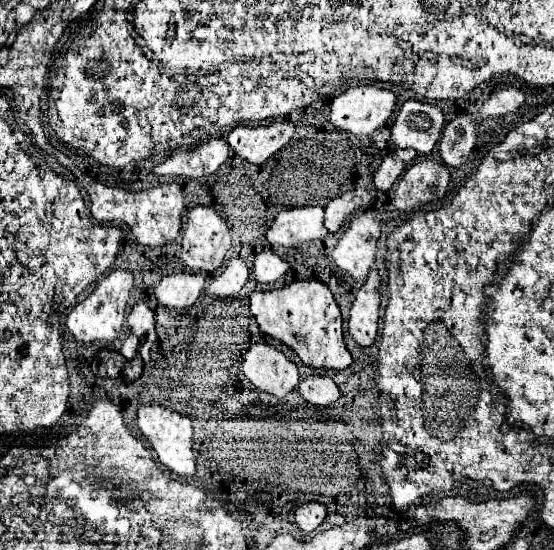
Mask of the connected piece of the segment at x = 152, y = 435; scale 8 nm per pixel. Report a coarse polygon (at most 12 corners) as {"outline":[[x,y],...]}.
{"outline":[[138,407],[138,429],[178,477],[194,475],[192,423]]}

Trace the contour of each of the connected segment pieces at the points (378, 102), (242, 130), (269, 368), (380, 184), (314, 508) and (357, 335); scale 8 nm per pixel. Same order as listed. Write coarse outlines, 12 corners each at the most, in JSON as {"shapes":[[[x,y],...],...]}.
{"shapes":[[[350,87],[330,103],[330,121],[354,135],[386,125],[396,95]],[[294,123],[234,127],[228,145],[264,163],[294,135]],[[244,345],[244,379],[302,399],[296,363],[274,345]],[[416,151],[390,153],[374,175],[374,185],[388,191],[416,159]],[[318,501],[296,509],[296,523],[312,533],[326,517],[326,507]],[[370,271],[350,309],[348,331],[370,347],[378,331],[380,275]]]}

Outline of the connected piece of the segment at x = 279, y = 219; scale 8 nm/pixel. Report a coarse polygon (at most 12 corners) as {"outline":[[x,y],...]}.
{"outline":[[324,207],[284,209],[266,241],[296,247],[324,239]]}

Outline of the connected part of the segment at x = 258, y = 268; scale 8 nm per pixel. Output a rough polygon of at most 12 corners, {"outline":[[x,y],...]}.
{"outline":[[276,253],[256,255],[252,275],[272,285],[286,273],[288,263]]}

